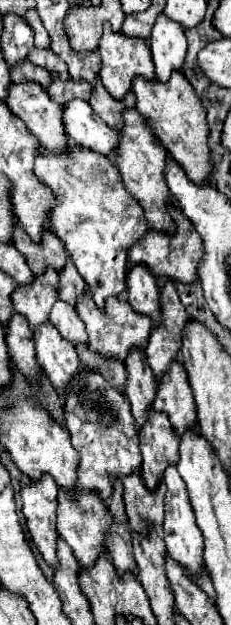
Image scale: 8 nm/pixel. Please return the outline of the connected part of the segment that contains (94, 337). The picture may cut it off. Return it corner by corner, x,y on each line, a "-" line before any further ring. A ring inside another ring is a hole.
85,290
81,296
77,296
77,304
75,310
79,314
79,318
83,320
83,324
87,326
87,334
89,334
89,348
105,354
109,358
125,358
129,348
137,346
143,348
145,346
145,336
149,336
149,328
153,326
153,320
145,314
139,314
131,308
131,304
123,302
119,296
111,296
105,300
105,306
99,308
93,302
93,296
89,290

